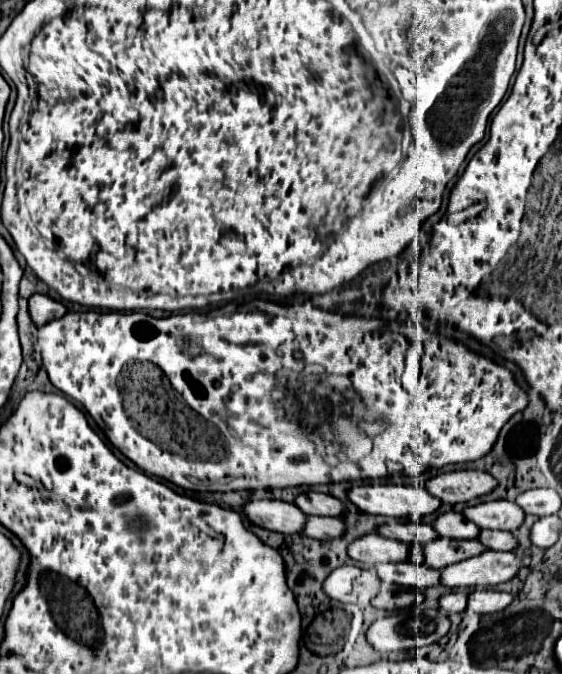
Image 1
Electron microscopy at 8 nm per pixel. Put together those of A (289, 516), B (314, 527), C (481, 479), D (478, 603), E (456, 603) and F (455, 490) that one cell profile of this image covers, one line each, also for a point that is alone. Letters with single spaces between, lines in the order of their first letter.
A
B
C F
D
E

